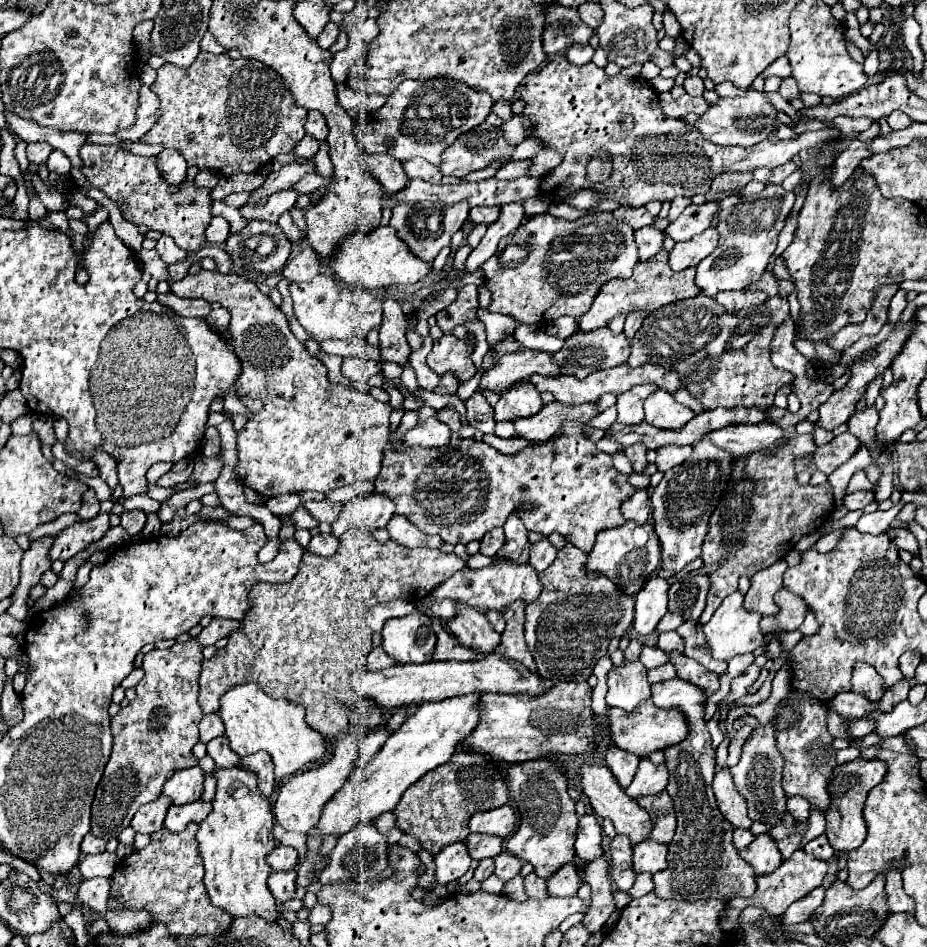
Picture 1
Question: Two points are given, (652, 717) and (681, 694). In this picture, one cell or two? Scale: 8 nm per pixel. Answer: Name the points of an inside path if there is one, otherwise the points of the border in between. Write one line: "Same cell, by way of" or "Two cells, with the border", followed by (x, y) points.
Two cells, with the border (652, 699), (658, 707), (679, 709), (686, 716), (688, 726), (686, 740), (678, 744), (671, 744), (670, 747), (666, 747), (663, 751)

